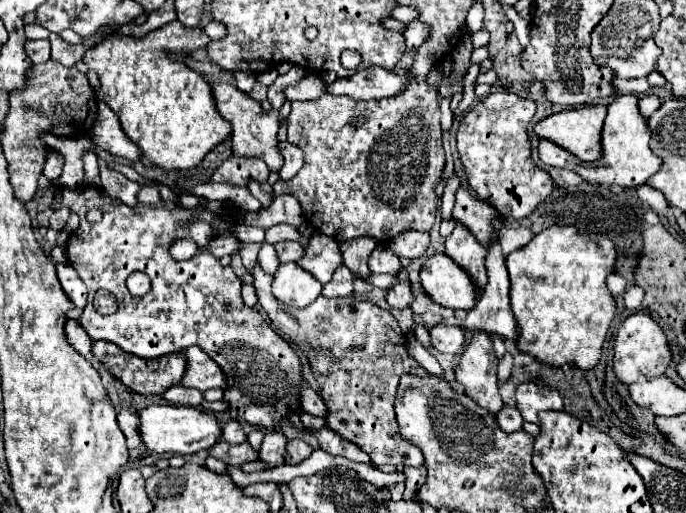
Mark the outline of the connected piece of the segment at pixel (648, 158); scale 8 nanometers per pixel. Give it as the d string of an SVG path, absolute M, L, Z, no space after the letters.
M615 95L615 99L609 103L609 113L607 113L605 127L603 127L601 145L603 145L605 153L599 163L583 163L581 159L577 159L575 155L571 155L569 151L565 151L563 147L559 147L557 143L553 143L549 139L539 141L539 159L551 167L571 169L571 171L583 175L585 181L589 181L589 183L621 185L621 187L635 189L639 185L645 185L663 165L663 161L651 153L649 139L651 139L651 129L647 125L647 119L639 111L639 97Z

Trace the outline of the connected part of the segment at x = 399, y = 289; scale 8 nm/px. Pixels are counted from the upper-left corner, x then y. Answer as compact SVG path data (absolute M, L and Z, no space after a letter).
M405 269L401 271L399 275L399 285L395 285L393 289L389 289L389 295L387 295L387 303L393 307L393 309L409 309L411 303L413 303L413 293L409 289L409 279L407 279L407 273Z

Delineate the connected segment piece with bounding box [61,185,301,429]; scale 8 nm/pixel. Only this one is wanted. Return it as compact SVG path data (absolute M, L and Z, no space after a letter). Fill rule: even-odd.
M85 187L71 191L65 189L61 193L63 203L81 217L81 227L69 235L67 241L67 259L83 279L89 291L89 299L85 305L83 315L79 317L79 323L83 329L91 335L93 341L111 341L119 345L123 351L133 353L143 359L157 359L161 355L169 355L175 351L185 351L191 345L199 345L209 357L217 361L217 365L225 371L229 379L229 387L225 389L225 399L231 403L231 415L233 419L245 419L251 425L261 425L267 429L279 427L279 421L285 419L289 409L301 409L299 405L299 389L297 383L301 381L301 363L297 353L291 349L291 345L281 339L269 323L259 315L257 309L251 309L241 299L241 281L233 273L231 267L223 267L219 259L209 251L209 243L215 239L215 229L205 219L191 221L191 213L203 213L205 205L199 203L193 209L164 206L137 205L129 207L119 199L107 197L97 187ZM89 209L101 209L103 219L101 223L87 223L85 225L85 213ZM177 239L191 239L197 243L199 251L187 259L187 261L173 261L169 257L169 247ZM141 271L149 275L151 279L151 291L143 297L133 297L129 289L125 289L125 279L133 273ZM99 289L107 289L117 297L119 309L115 315L103 317L93 309L93 295Z

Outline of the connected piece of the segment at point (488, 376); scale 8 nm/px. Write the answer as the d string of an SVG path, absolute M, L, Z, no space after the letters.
M487 333L473 335L473 341L465 347L461 361L455 367L455 375L457 375L457 381L465 387L465 395L471 397L477 405L485 407L491 413L497 413L503 407L501 395L497 391L497 355L493 351L493 345Z

